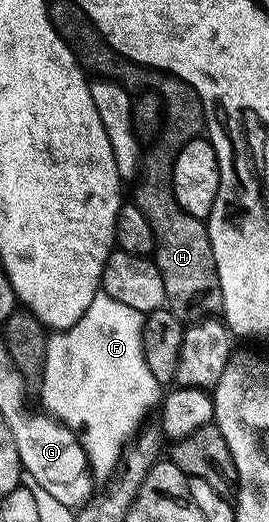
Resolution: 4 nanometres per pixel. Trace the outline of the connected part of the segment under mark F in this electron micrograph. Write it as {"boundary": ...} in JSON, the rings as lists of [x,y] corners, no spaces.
{"boundary":[[[99,294],[92,298],[92,306],[88,306],[76,326],[51,331],[46,337],[46,357],[40,381],[45,411],[77,434],[80,446],[84,446],[90,460],[90,471],[98,482],[109,481],[115,475],[127,445],[143,427],[146,411],[160,400],[160,386],[156,378],[152,378],[148,362],[144,362],[143,319],[140,310],[132,310],[132,306],[124,306],[124,302],[118,302],[116,298]]]}

